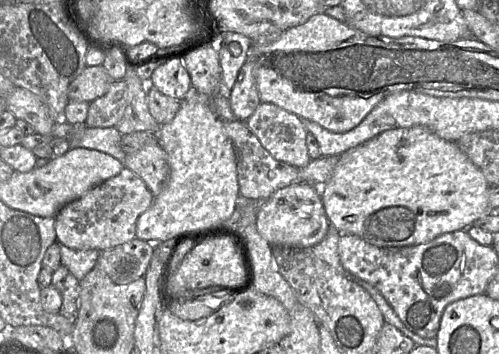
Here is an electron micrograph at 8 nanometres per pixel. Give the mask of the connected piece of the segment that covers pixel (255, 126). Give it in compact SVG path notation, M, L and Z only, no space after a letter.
M261 103L245 123L275 159L297 168L302 168L310 162L306 144L307 130L299 116L274 104Z

